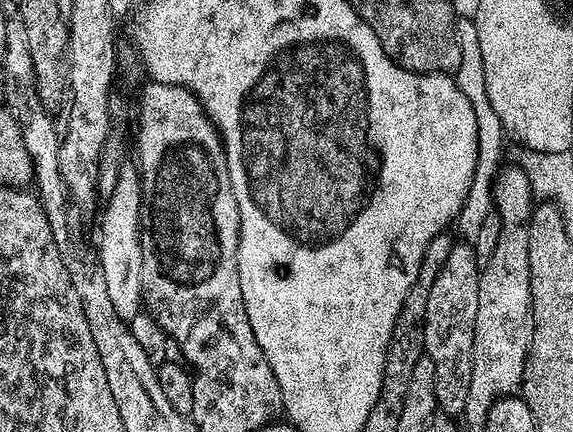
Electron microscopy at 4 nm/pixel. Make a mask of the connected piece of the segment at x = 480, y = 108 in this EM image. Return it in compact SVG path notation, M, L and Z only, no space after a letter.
M460 16L456 21L456 41L460 47L460 65L454 72L454 79L459 85L460 92L471 102L471 107L475 110L477 127L477 161L475 177L472 179L471 189L465 198L463 209L457 214L455 227L466 242L473 243L486 220L486 216L494 212L493 205L493 182L500 171L503 160L503 141L505 134L502 129L502 121L495 114L495 109L491 107L490 98L486 93L486 73L483 68L483 55L479 50L478 29L475 28L474 21L470 16Z

